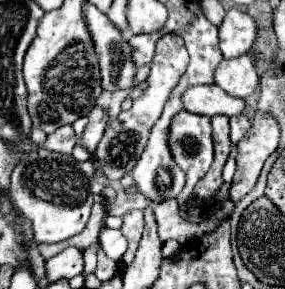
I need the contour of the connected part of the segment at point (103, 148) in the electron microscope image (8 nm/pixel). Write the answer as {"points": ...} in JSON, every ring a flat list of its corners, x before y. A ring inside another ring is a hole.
{"points":[[166,33,156,45,156,53,154,53,154,59,152,59,152,71,146,79,148,81,146,93,138,101,134,101,132,109,122,111,118,115,118,119,106,129,102,141,98,143,98,149,94,153,94,157,100,163,100,169,104,171,104,175,110,181,118,181,126,173,132,171,134,163,142,155,142,149,146,147,146,141,148,141,148,135,150,135,150,129,152,129,154,121,158,121,158,117,162,115,164,103,168,101,172,89,178,85,178,79,182,77,186,67,188,67,188,51,186,51,184,39,176,33]]}

